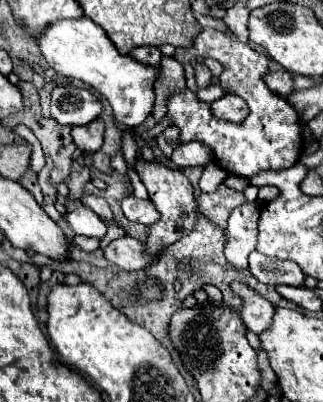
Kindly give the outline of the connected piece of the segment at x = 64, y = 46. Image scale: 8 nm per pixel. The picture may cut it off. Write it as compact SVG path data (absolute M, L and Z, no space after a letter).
M90 18L60 20L46 28L38 38L38 46L46 62L66 78L78 78L98 90L112 106L114 118L126 128L138 128L152 112L154 82L160 76L160 66L144 66L132 56L122 56L106 32Z

